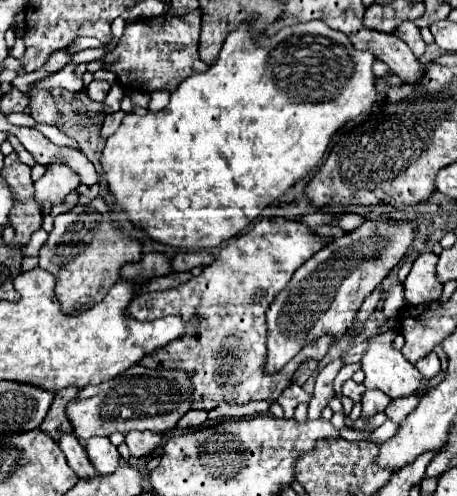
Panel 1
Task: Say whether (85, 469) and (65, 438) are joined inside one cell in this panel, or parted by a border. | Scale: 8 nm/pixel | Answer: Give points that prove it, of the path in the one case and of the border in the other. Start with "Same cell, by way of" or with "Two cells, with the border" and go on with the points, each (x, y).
Same cell, by way of (85, 463), (72, 455)

